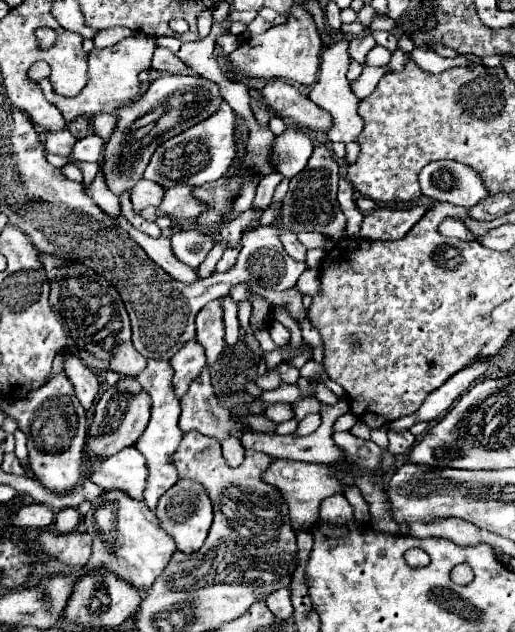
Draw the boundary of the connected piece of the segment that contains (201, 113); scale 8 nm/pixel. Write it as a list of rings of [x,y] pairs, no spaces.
[[[164,74],[156,78],[138,102],[126,106],[126,110],[120,110],[118,126],[104,148],[104,176],[110,190],[116,194],[124,190],[130,192],[132,186],[142,178],[142,172],[156,146],[206,120],[218,110],[220,98],[218,84],[200,76]]]

